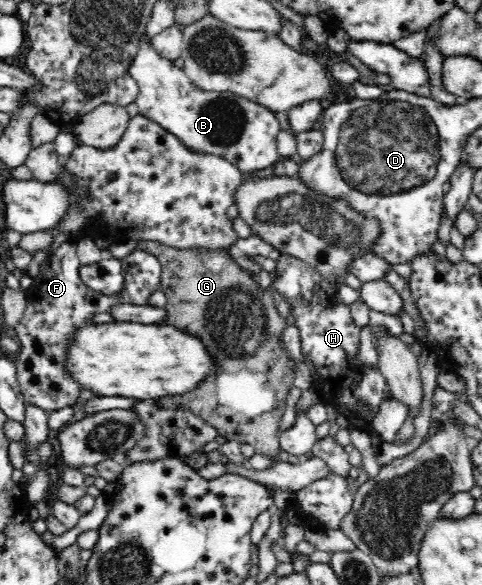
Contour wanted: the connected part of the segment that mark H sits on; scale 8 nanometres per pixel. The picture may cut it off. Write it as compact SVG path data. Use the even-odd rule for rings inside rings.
M253 235L247 239L238 238L235 244L248 257L262 255L274 261L276 271L273 273L276 277L272 278L270 287L288 302L289 313L294 317L293 325L298 329L303 361L314 367L313 388L323 398L325 406L334 407L342 417L352 424L357 424L357 427L367 433L368 437L372 437L371 445L376 451L378 446L387 441L378 435L372 421L380 413L381 408L387 402L393 401L395 397L390 392L390 386L380 370L358 358L361 326L354 324L350 306L340 301L337 283L326 280L314 267L276 249L260 236ZM363 408L368 408L367 418L362 416L365 412Z

